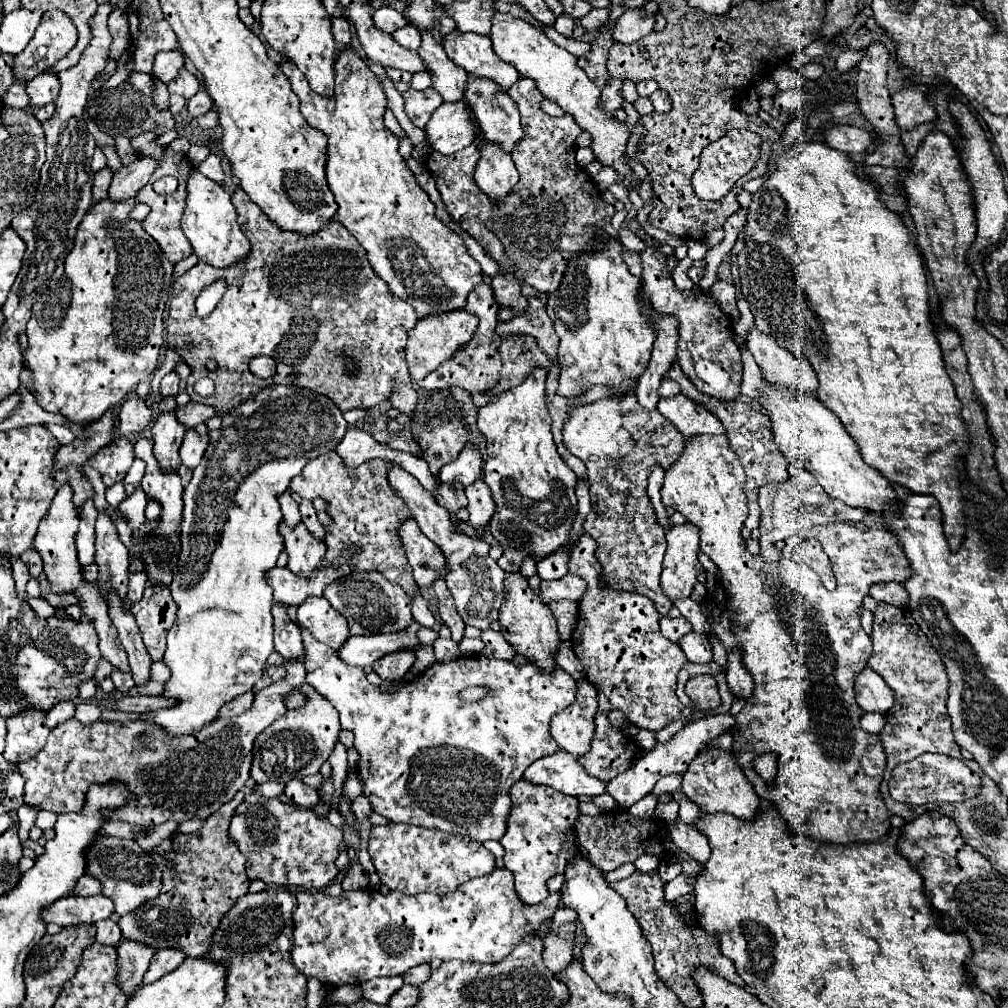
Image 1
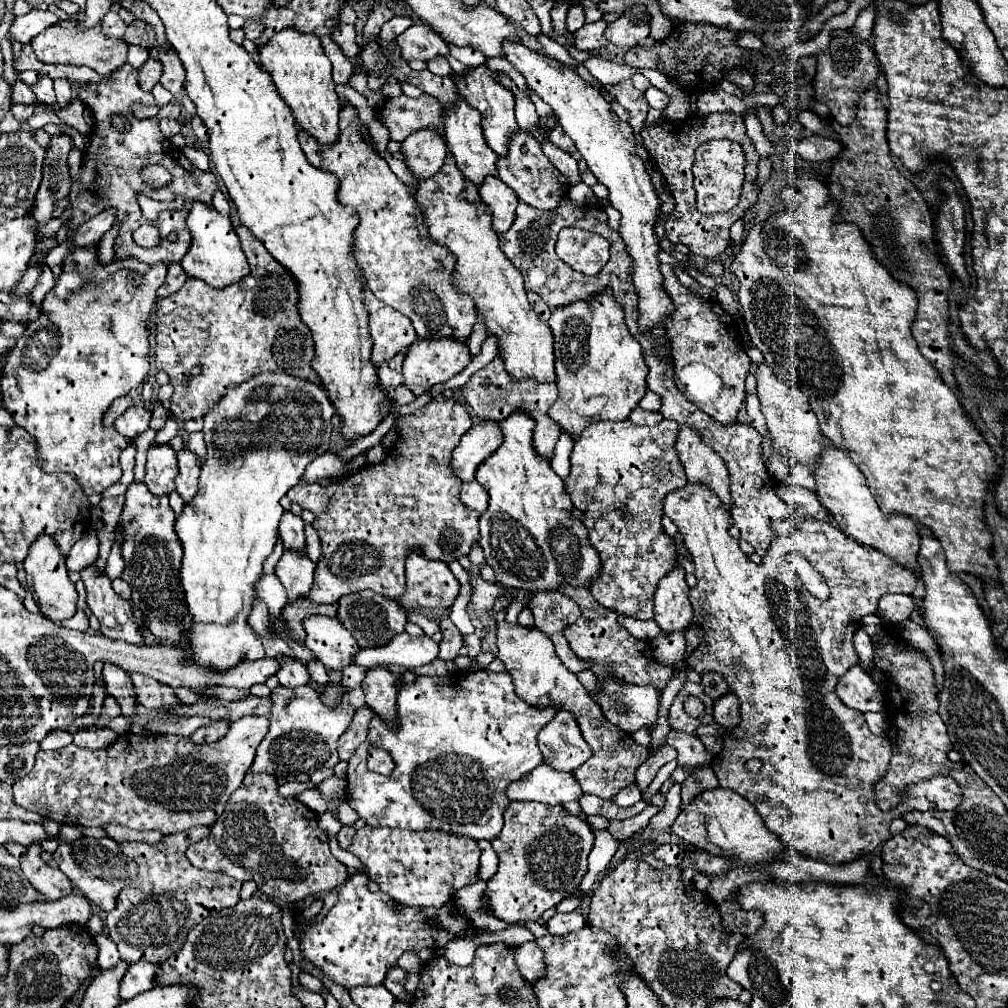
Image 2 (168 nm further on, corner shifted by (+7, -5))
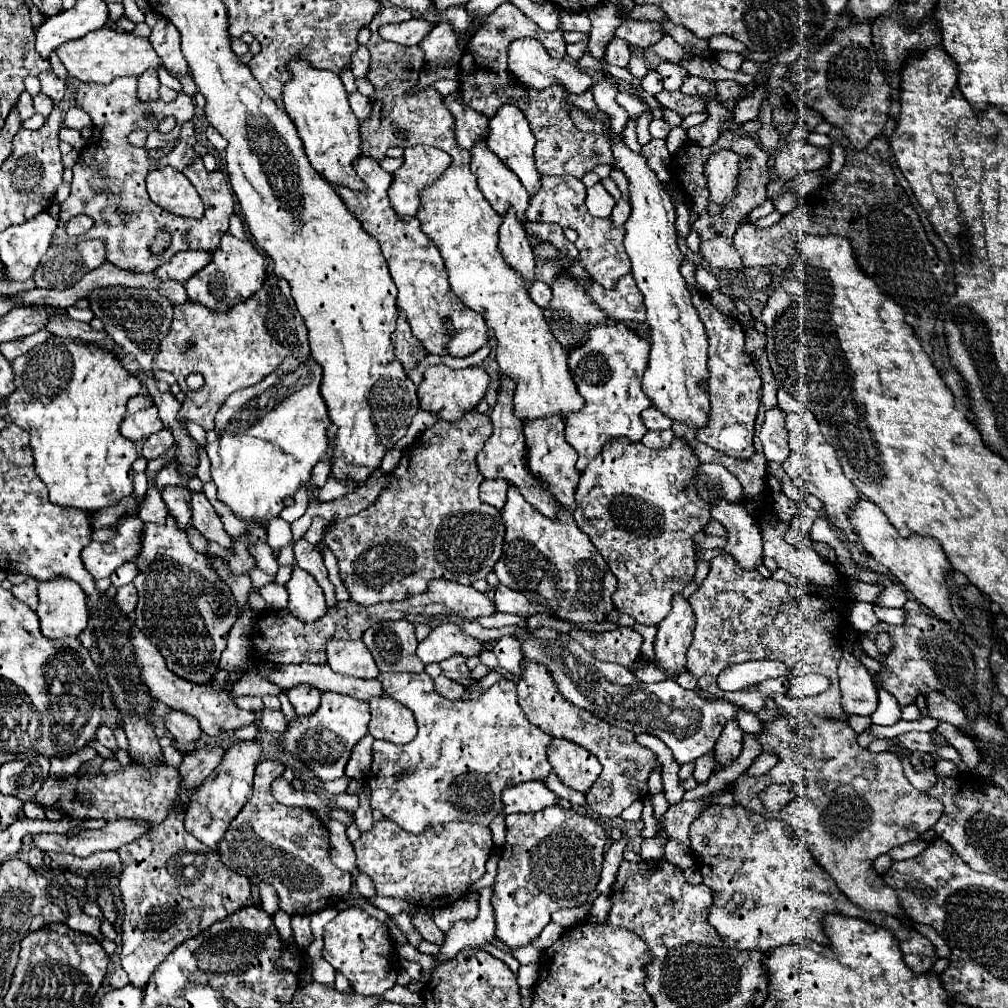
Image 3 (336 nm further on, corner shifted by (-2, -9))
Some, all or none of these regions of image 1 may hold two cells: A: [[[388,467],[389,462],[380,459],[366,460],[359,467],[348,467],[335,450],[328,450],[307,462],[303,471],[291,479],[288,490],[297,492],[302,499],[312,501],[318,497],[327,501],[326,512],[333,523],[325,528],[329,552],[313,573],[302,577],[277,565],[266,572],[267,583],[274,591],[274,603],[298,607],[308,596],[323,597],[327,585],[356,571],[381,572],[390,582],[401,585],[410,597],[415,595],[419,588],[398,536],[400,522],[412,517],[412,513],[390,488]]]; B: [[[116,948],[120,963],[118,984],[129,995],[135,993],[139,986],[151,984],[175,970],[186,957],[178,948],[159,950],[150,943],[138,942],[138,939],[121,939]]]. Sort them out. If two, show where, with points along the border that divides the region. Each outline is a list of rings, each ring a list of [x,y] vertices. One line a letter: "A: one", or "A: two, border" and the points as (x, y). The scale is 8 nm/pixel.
A: one
B: two, border (158, 949), (143, 974), (142, 984)

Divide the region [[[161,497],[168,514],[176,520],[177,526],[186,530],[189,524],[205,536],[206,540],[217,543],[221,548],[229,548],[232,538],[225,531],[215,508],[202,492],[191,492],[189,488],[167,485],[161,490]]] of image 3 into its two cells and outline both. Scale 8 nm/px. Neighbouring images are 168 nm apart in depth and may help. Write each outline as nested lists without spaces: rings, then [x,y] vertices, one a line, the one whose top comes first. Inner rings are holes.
[[[167,485],[161,490],[161,497],[168,514],[176,520],[177,526],[182,530],[186,530],[187,526],[192,524],[190,489],[177,485]]]
[[[191,492],[190,507],[192,525],[205,536],[206,540],[217,543],[221,548],[229,548],[232,538],[225,531],[221,519],[216,515],[215,508],[202,492]]]

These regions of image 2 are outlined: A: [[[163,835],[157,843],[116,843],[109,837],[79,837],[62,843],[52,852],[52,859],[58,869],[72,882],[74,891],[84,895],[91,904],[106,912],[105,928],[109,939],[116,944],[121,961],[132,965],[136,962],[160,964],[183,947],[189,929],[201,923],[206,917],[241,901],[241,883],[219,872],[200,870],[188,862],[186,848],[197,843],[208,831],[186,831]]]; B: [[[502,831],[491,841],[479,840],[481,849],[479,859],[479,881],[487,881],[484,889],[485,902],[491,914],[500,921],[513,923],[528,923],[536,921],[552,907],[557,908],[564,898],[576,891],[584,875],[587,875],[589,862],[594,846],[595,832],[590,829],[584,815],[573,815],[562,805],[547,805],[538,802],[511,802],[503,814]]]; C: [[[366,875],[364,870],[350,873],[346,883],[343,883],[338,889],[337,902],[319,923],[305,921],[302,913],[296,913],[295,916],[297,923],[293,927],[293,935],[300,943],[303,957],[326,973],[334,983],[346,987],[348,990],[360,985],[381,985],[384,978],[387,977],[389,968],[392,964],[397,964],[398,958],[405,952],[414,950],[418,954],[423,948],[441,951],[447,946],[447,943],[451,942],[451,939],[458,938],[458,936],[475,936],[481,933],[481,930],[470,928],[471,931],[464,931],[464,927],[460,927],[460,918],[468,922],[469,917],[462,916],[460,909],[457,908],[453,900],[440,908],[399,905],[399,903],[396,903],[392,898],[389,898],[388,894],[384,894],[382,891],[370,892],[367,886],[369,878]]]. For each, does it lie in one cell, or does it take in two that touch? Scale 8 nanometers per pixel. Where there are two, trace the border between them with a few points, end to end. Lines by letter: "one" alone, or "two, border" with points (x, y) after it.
A: two, border (119, 844), (118, 848), (136, 865), (136, 873), (106, 912)
B: two, border (491, 841), (491, 847), (497, 855), (498, 861), (497, 868), (488, 881)
C: one

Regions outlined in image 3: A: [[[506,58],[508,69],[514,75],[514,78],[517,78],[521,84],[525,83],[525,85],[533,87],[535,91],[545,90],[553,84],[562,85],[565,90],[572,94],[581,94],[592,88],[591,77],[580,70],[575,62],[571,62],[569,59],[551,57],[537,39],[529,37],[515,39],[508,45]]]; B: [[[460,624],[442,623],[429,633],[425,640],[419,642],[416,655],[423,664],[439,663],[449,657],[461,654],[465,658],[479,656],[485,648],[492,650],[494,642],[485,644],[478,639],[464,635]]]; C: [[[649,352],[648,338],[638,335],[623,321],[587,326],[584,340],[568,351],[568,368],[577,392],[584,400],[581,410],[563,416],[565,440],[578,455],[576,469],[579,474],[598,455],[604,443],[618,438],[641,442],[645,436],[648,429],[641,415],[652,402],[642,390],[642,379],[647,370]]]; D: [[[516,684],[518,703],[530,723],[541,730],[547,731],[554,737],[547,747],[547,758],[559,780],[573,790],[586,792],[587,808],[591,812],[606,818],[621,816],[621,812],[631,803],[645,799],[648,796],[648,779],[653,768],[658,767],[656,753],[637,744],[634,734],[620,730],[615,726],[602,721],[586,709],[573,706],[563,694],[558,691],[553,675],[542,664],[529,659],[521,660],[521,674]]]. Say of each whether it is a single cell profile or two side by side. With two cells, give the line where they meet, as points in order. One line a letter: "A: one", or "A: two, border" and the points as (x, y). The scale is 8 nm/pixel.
A: one
B: one
C: one
D: two, border (554, 738), (561, 736), (582, 746), (601, 765), (597, 778), (586, 792)

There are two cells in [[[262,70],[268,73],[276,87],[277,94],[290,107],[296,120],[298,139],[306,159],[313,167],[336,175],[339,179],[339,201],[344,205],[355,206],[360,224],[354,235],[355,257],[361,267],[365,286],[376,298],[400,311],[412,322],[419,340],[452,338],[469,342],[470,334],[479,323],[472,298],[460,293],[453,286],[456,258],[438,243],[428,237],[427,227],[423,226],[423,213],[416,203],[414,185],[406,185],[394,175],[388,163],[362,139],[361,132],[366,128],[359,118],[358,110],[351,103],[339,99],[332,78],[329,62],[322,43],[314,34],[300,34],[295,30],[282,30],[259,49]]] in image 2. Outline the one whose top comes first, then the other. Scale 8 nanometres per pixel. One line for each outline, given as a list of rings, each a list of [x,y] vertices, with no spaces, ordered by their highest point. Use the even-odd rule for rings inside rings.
[[[282,30],[270,38],[267,46],[260,47],[259,57],[262,70],[268,73],[277,94],[292,110],[297,128],[321,146],[339,143],[339,114],[343,104],[336,92],[337,83],[332,78],[331,62],[320,39],[314,34]]]
[[[346,100],[342,104],[339,114],[339,143],[321,146],[301,130],[298,130],[298,139],[306,159],[313,167],[328,171],[339,179],[340,203],[355,206],[360,221],[354,235],[355,257],[361,267],[366,288],[380,301],[404,314],[412,322],[419,340],[452,338],[468,343],[480,316],[472,298],[458,292],[453,286],[456,258],[448,248],[434,243],[428,237],[427,227],[423,226],[423,213],[416,203],[414,185],[402,183],[384,158],[372,151],[370,145],[362,139],[361,132],[365,132],[366,128],[361,123],[357,108]]]

